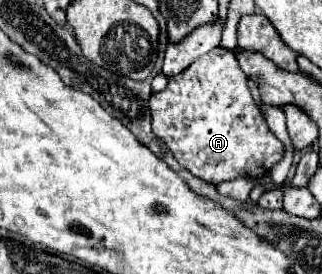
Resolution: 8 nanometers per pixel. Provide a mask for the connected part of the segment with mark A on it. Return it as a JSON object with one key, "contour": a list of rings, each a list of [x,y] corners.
{"contour":[[[223,47],[209,51],[207,55],[195,59],[185,71],[169,77],[163,91],[151,93],[149,111],[153,117],[153,133],[165,141],[179,165],[191,171],[191,175],[219,185],[237,177],[265,177],[271,167],[283,157],[283,143],[269,131],[265,119],[261,117],[245,81],[245,73],[239,69],[235,53]]]}

